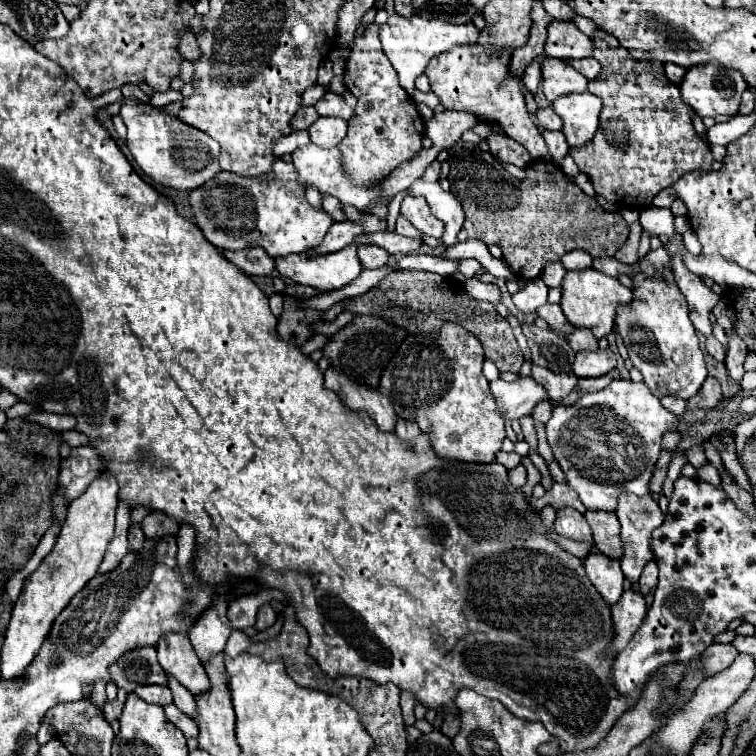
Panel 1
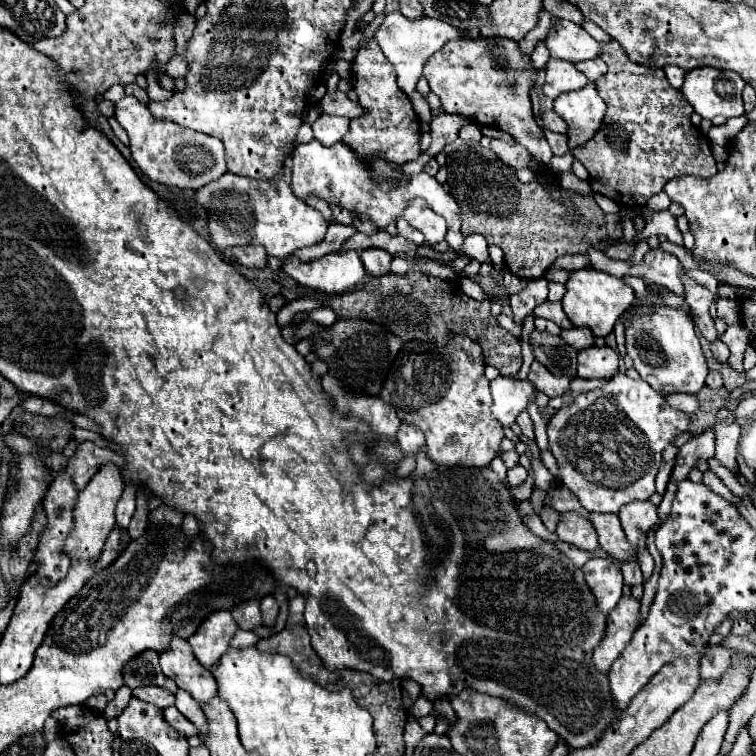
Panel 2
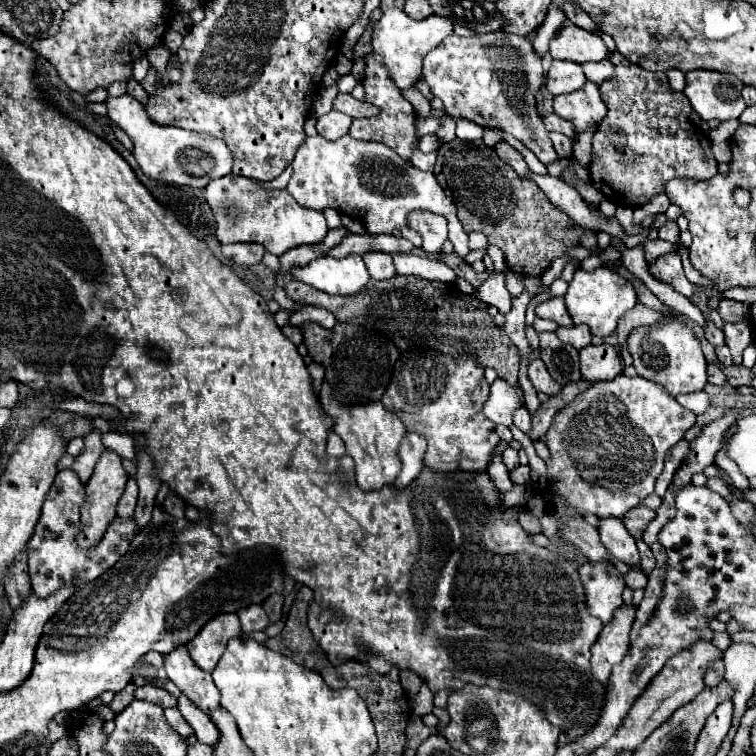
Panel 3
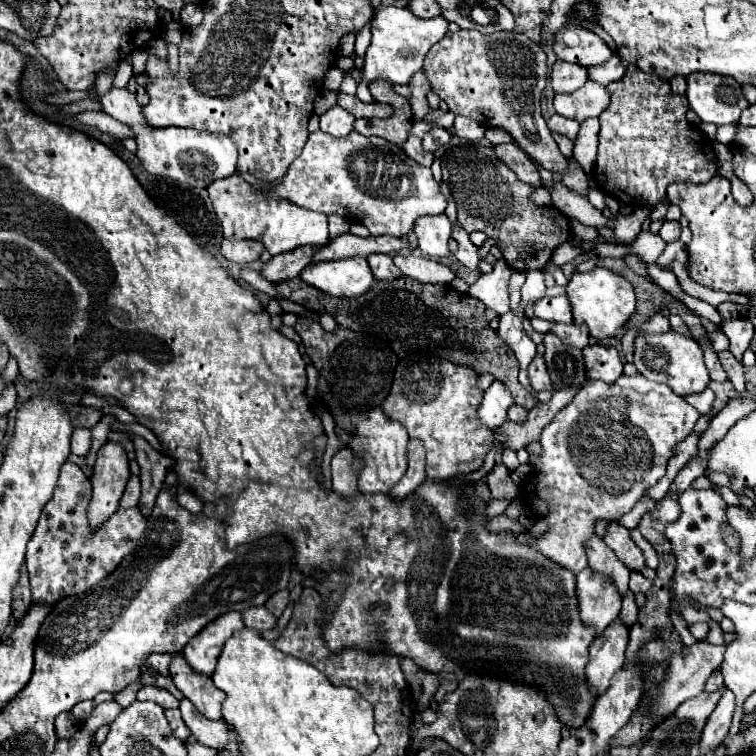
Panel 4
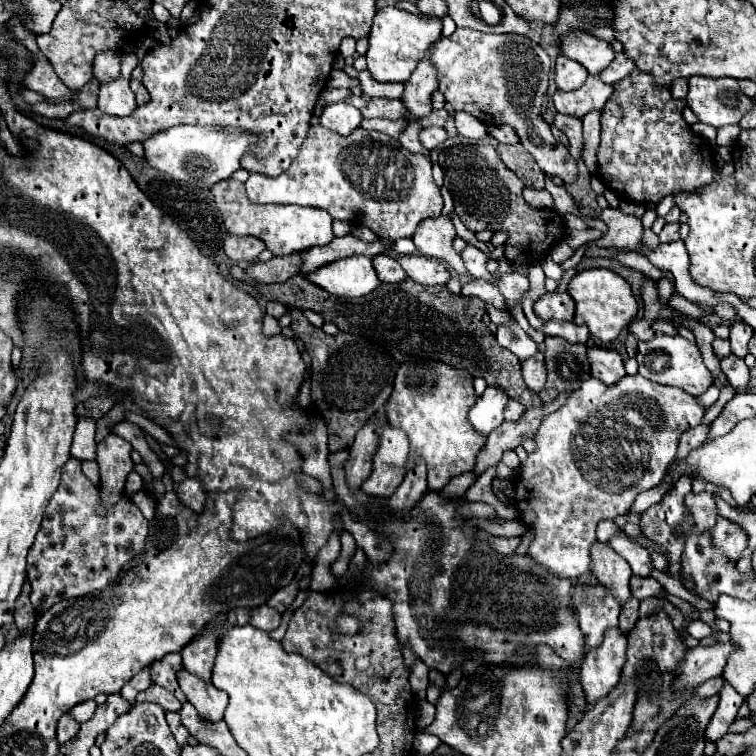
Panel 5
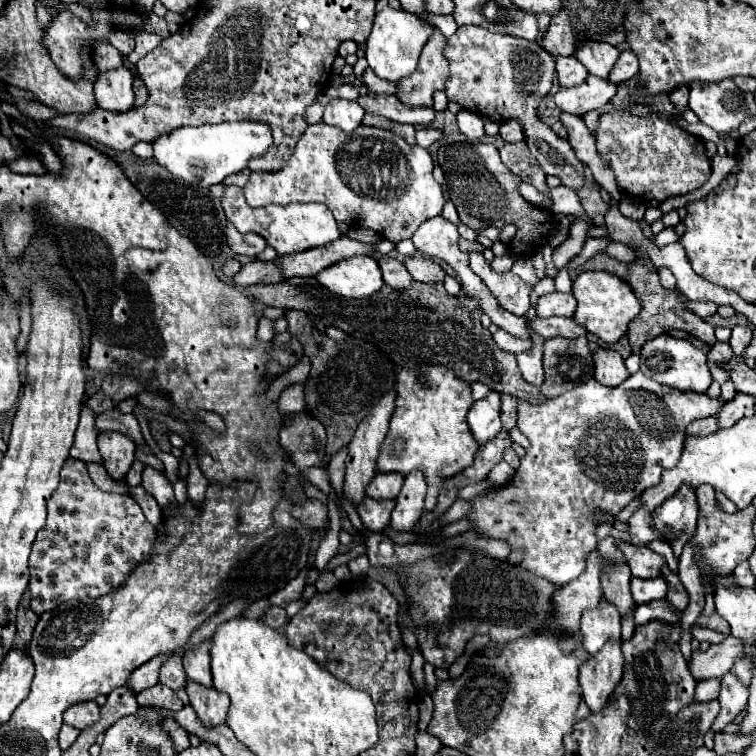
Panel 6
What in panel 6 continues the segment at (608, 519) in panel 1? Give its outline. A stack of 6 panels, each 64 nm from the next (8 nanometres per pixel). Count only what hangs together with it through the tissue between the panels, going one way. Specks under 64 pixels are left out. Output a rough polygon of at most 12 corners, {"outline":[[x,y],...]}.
{"outline":[[618,542],[632,576],[656,578],[664,558],[646,546]]}

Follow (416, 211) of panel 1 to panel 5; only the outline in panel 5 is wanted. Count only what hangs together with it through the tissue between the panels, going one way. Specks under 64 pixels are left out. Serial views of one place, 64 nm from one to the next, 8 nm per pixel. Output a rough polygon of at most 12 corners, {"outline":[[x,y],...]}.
{"outline":[[450,218],[422,220],[412,236],[420,254],[466,276]]}

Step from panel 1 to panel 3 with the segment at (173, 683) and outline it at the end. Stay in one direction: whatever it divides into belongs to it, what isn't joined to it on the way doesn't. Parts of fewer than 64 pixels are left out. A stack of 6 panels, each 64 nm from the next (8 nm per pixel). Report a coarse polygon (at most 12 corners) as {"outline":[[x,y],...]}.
{"outline":[[187,696],[177,708],[204,744],[218,740],[218,728]]}

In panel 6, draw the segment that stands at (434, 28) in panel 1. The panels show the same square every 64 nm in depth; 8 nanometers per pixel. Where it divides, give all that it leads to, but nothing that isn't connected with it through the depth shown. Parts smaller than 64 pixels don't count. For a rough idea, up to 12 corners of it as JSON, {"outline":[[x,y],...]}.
{"outline":[[386,6],[366,40],[368,66],[398,82],[416,70],[434,32]]}

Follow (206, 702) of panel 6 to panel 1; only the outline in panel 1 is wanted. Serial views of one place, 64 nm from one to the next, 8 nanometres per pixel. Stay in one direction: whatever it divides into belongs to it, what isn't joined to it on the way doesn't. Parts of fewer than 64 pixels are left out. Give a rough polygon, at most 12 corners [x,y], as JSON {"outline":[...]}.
{"outline":[[186,634],[158,640],[158,662],[192,694],[210,680]]}

